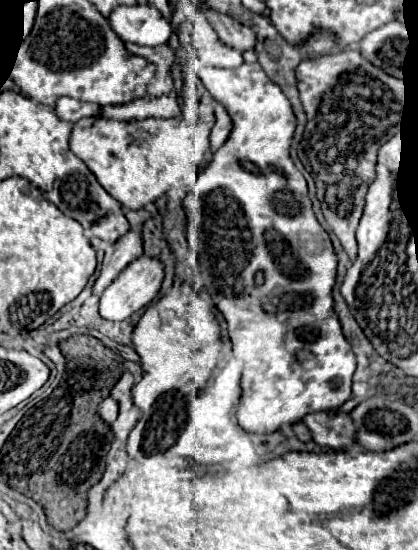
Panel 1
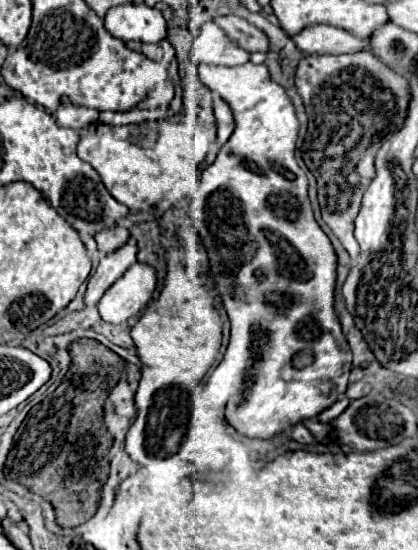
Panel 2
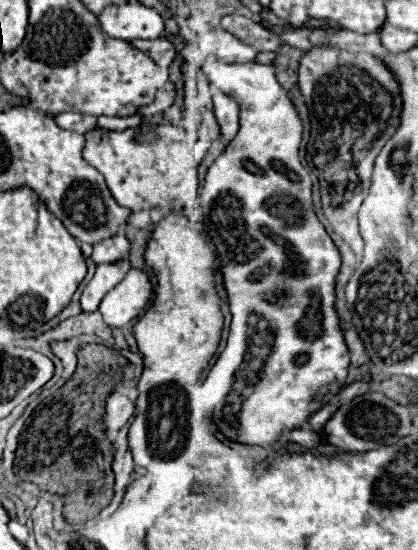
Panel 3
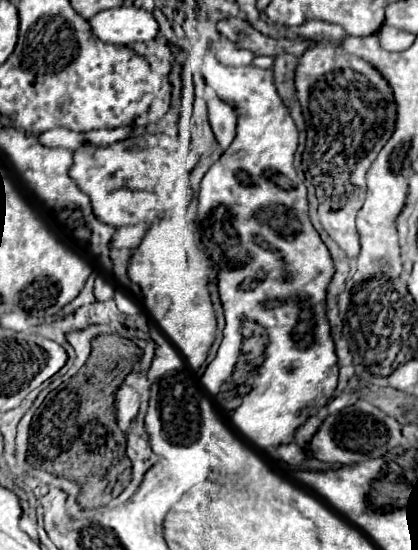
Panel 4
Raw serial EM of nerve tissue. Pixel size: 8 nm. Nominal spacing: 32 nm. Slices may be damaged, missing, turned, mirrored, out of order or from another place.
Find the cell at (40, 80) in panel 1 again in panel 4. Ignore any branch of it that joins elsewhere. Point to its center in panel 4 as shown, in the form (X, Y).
(56, 76)

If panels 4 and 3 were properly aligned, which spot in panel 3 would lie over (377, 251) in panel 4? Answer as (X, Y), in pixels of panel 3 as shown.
(383, 244)

